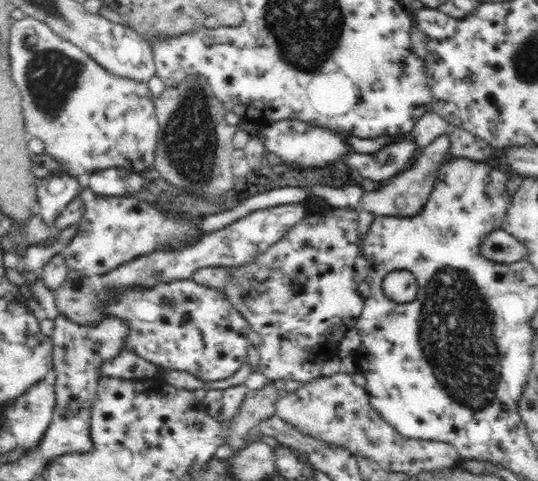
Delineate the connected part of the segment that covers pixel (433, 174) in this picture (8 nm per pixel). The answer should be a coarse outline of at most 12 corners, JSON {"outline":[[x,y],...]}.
{"outline":[[449,137],[419,150],[413,166],[363,194],[378,216],[415,216],[427,202]]}

